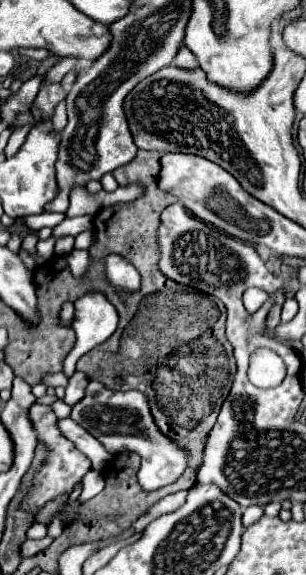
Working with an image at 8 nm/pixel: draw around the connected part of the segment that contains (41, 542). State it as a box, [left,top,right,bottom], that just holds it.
[21,537,51,557]

